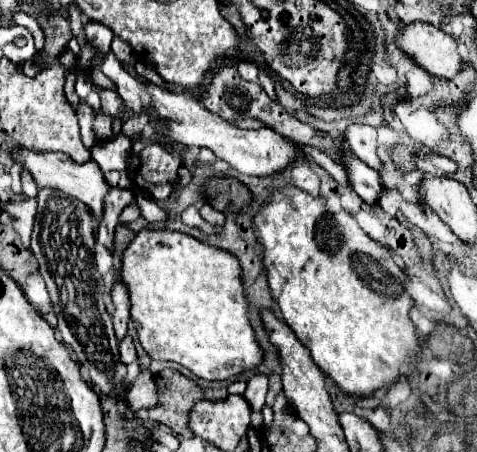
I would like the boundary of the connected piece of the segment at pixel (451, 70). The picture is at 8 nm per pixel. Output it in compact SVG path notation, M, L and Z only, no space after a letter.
M410 22L396 36L396 46L434 76L454 78L460 72L460 50L452 36L428 22Z

